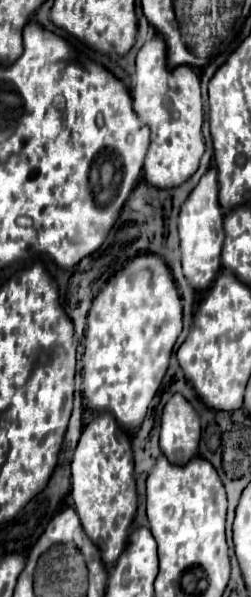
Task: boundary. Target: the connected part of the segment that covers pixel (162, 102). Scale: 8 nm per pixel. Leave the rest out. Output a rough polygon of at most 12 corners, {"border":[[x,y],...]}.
{"border":[[138,51],[132,99],[150,129],[144,179],[180,187],[204,153],[198,71]]}

